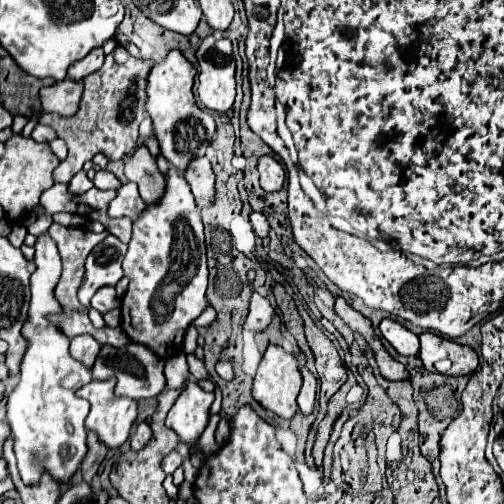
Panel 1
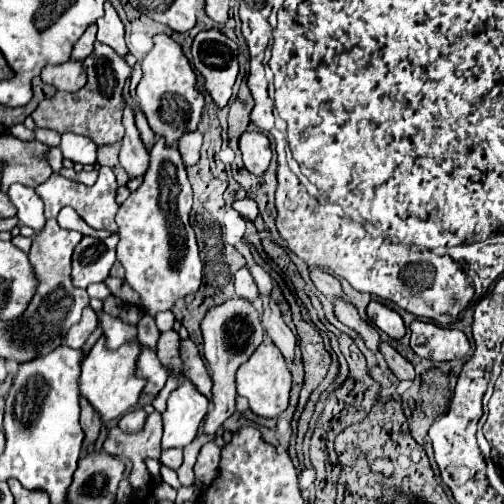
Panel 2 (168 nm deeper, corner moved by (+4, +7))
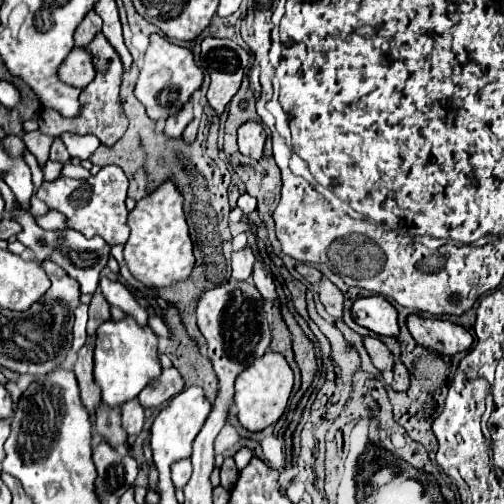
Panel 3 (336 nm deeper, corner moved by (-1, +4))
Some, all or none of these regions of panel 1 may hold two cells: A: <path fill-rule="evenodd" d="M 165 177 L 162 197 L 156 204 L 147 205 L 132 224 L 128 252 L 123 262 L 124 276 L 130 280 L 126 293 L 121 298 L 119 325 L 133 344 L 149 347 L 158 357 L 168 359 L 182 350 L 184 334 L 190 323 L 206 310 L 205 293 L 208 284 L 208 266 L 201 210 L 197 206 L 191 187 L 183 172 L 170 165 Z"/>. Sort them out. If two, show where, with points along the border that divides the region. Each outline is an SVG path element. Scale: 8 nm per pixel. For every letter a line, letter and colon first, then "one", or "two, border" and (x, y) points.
A: one

